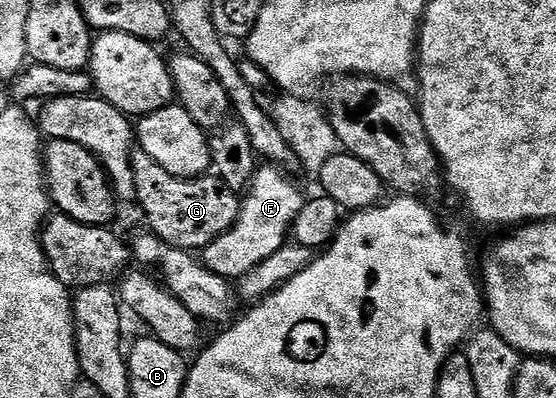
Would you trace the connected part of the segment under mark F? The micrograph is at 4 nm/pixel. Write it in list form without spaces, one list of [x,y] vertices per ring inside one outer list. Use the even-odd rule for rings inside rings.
[[[262,166],[255,171],[249,188],[241,197],[242,208],[238,211],[236,222],[216,242],[201,249],[200,259],[208,270],[220,274],[231,282],[241,281],[248,270],[256,270],[260,262],[272,258],[276,250],[280,250],[288,242],[296,214],[306,204],[307,193],[302,193],[294,184],[286,181],[281,167]]]

